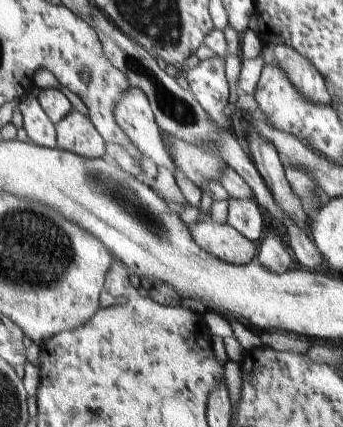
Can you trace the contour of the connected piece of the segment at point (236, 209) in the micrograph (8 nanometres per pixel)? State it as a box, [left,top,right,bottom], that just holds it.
[228,199,264,241]

